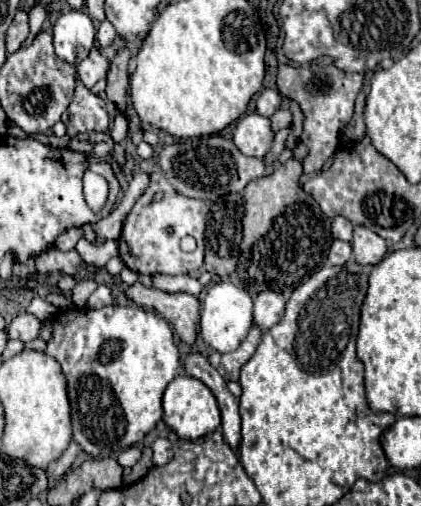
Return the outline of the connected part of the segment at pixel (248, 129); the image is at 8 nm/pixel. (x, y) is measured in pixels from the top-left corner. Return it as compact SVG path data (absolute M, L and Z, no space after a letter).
M259 113L245 115L233 133L233 141L239 147L239 151L247 157L259 157L263 159L273 145L275 131L271 127L271 121Z

